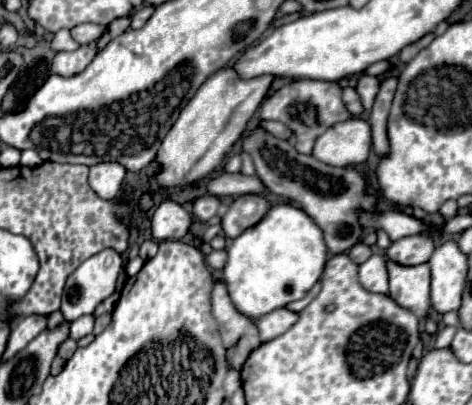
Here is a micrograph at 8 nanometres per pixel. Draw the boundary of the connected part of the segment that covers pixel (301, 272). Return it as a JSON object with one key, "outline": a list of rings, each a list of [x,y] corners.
{"outline":[[[290,204],[272,206],[256,226],[234,238],[226,252],[228,262],[222,270],[222,278],[228,286],[230,300],[238,312],[252,320],[304,298],[318,282],[328,260],[322,230],[304,210]]]}

